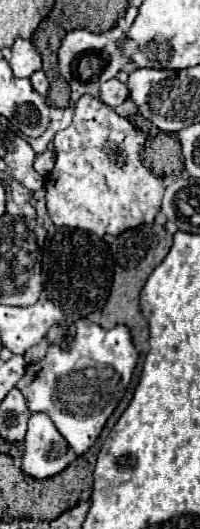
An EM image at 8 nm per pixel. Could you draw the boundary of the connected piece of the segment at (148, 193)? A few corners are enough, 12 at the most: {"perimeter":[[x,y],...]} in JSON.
{"perimeter":[[80,97],[54,137],[58,227],[120,235],[154,223],[162,179],[146,133]]}

